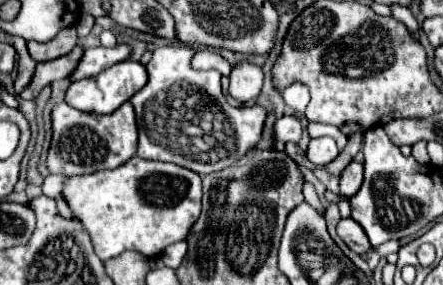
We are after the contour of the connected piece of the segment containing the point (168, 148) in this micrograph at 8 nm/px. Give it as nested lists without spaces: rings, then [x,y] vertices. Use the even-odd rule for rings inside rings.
[[[183,44],[155,48],[147,64],[149,82],[131,98],[131,104],[139,126],[137,156],[173,162],[207,176],[235,164],[257,146],[263,136],[267,110],[259,104],[233,108],[221,92],[221,74],[217,70],[201,72],[191,68],[193,54],[195,48]]]

